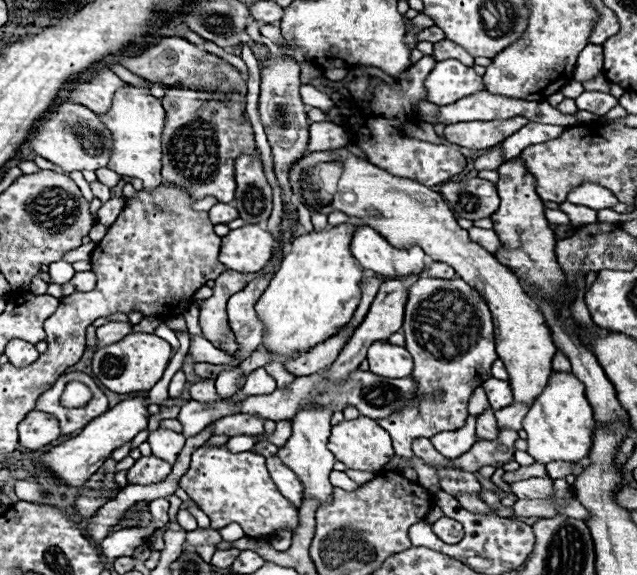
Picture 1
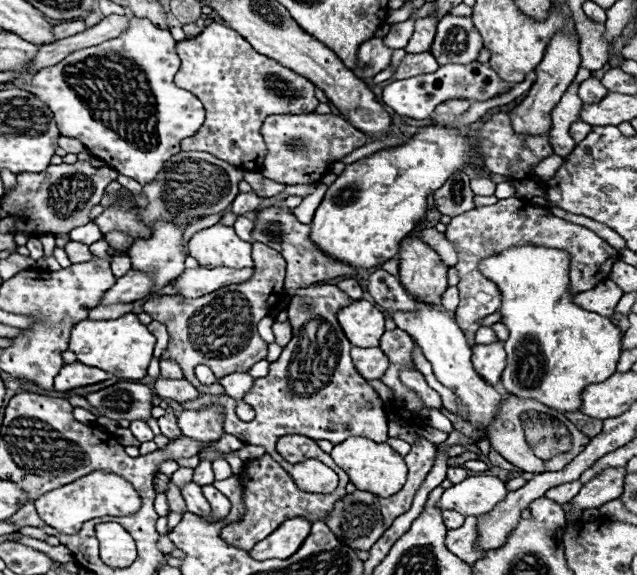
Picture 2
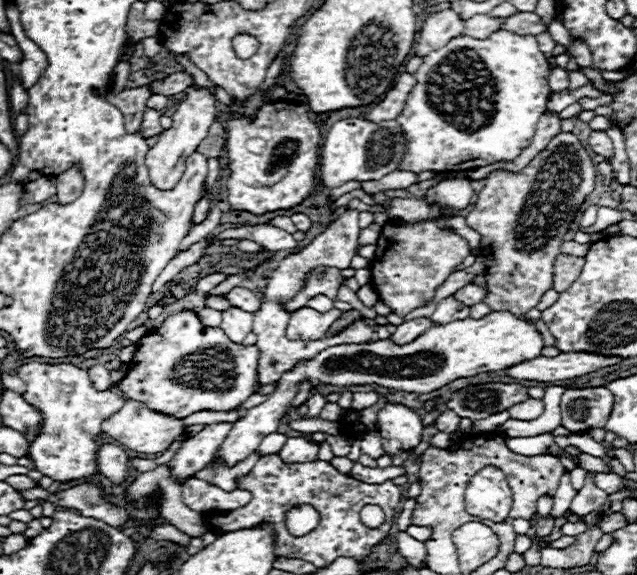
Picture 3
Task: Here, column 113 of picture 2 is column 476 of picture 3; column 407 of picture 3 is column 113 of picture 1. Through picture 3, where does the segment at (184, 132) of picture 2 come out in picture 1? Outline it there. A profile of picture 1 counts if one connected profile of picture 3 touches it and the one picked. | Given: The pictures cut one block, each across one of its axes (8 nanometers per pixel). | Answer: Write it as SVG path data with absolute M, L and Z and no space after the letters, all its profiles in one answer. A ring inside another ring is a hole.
M128 86L128 88L116 92L110 112L106 112L106 116L100 116L100 118L114 136L114 152L112 152L108 168L118 172L120 176L140 178L144 182L146 192L156 190L162 184L160 160L158 160L160 138L162 138L162 128L164 128L164 120L166 120L162 102L146 90Z

